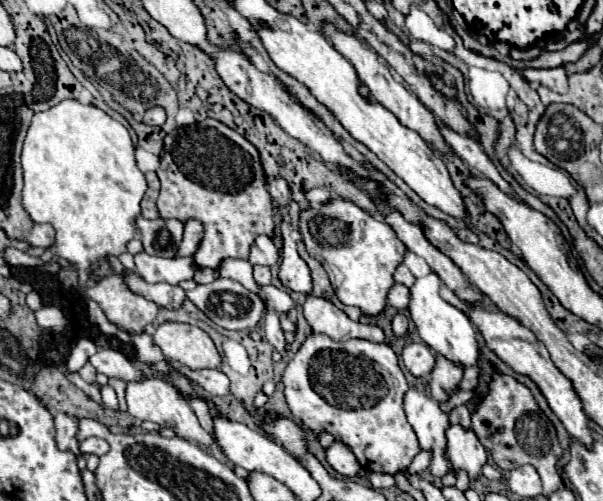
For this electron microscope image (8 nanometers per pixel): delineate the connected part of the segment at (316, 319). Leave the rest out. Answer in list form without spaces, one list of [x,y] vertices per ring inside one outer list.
[[[308,296],[304,302],[304,318],[308,320],[312,332],[326,334],[332,340],[370,340],[370,342],[384,342],[384,332],[376,324],[360,324],[352,322],[340,308],[336,308],[330,300]]]

